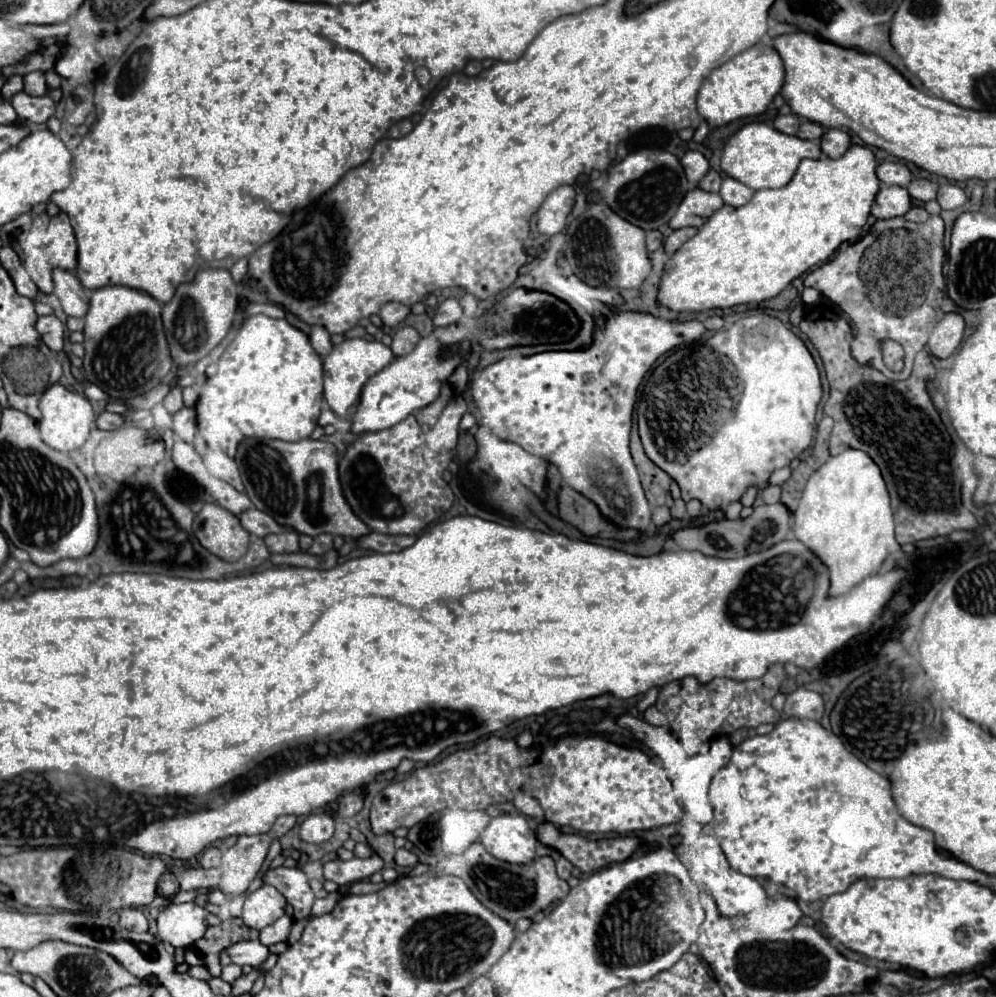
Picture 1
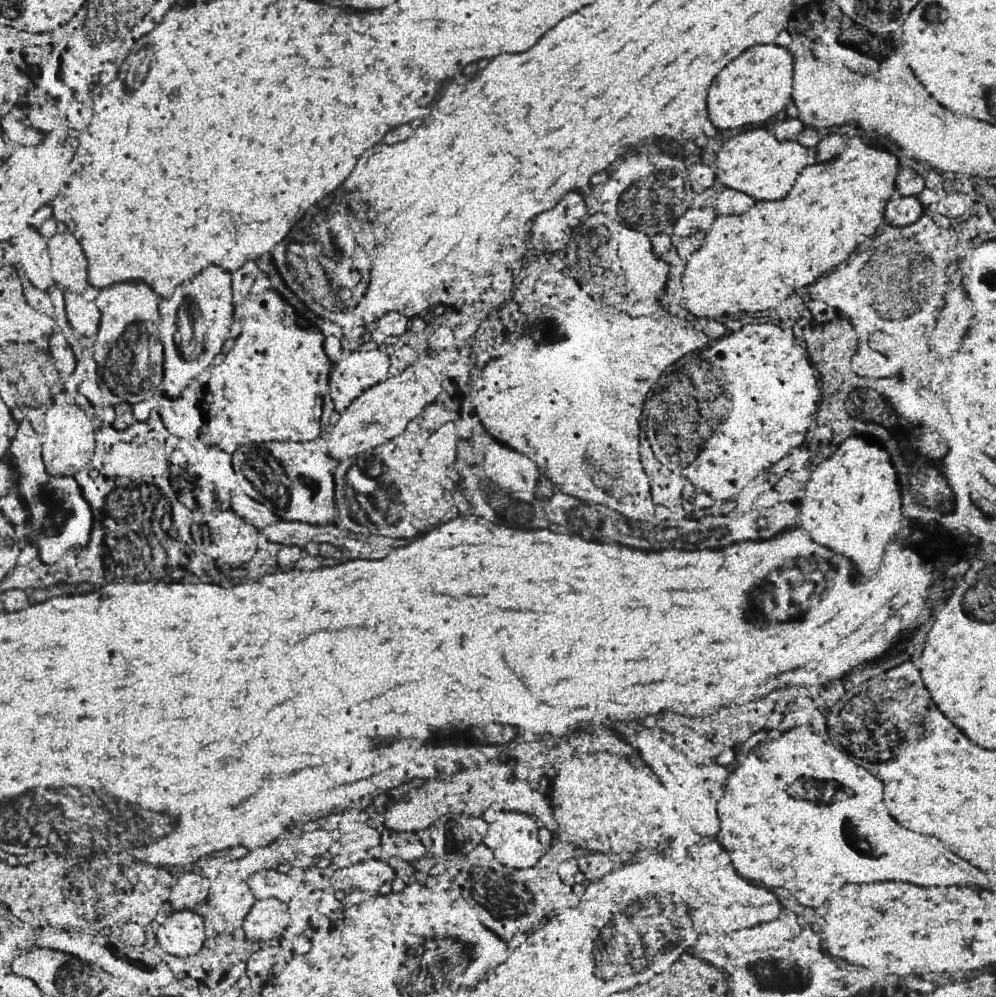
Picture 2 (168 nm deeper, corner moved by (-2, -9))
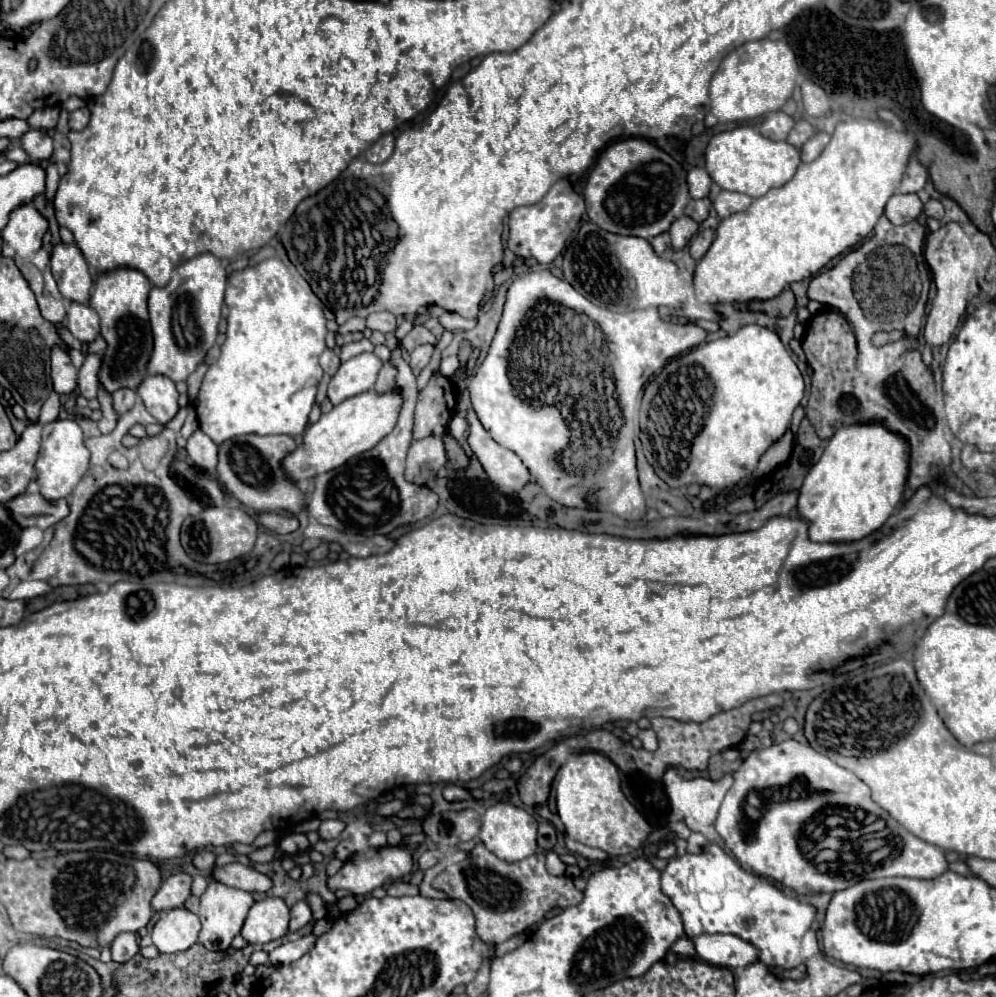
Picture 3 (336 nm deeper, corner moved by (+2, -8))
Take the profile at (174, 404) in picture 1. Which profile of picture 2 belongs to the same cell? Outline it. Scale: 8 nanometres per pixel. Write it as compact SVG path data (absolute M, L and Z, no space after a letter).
M207 267L193 281L177 287L173 297L159 305L159 337L165 349L163 387L167 397L179 397L181 391L205 375L213 359L221 353L233 321L231 275L219 267Z

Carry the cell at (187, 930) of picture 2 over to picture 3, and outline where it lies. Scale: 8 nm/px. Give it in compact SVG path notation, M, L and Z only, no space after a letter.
M173 908L163 912L163 916L153 926L151 938L159 952L175 954L189 950L201 932L199 918L187 908Z

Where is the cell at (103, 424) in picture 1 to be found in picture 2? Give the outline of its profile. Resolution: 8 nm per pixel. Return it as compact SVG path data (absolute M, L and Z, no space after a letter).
M127 403L115 405L115 423L113 423L113 427L117 427L117 429L127 429L127 427L133 425L133 423L135 423L135 417L133 417L131 405L127 405Z

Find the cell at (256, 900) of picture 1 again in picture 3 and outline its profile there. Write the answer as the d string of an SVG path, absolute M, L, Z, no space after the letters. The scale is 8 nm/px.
M265 898L251 906L241 936L249 944L265 944L287 934L289 908L281 898Z

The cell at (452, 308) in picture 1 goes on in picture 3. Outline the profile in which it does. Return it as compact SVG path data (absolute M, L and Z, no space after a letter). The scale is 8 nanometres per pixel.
M423 344L423 346L417 346L417 348L411 352L409 364L411 364L411 368L413 368L415 374L419 374L419 372L429 364L429 360L431 360L431 356L433 356L433 350L435 350L433 344Z

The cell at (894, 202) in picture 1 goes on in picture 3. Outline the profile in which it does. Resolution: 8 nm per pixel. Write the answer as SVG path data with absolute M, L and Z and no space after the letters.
M895 194L889 198L887 206L885 206L885 216L889 218L891 224L907 224L911 220L915 220L923 210L921 200L917 198L917 194Z

